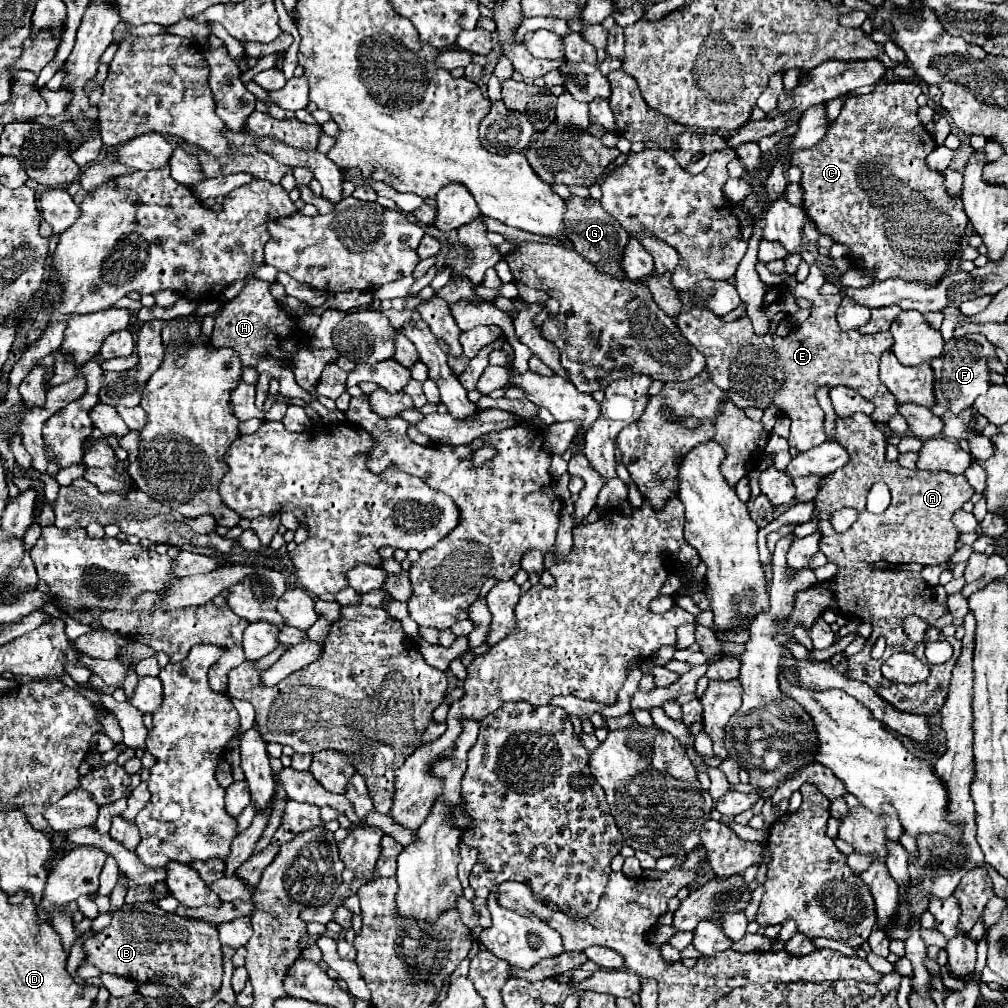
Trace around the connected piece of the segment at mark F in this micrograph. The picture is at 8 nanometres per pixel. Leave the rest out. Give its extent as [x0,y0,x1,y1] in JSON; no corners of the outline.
[930,335,996,415]

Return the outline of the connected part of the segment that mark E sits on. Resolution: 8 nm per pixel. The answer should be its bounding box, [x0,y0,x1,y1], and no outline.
[676,265,898,451]

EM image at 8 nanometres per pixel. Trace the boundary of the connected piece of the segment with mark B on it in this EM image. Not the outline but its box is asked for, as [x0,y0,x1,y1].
[84,901,224,1007]

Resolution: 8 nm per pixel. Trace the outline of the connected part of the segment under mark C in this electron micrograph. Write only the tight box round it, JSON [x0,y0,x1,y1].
[790,83,968,287]

